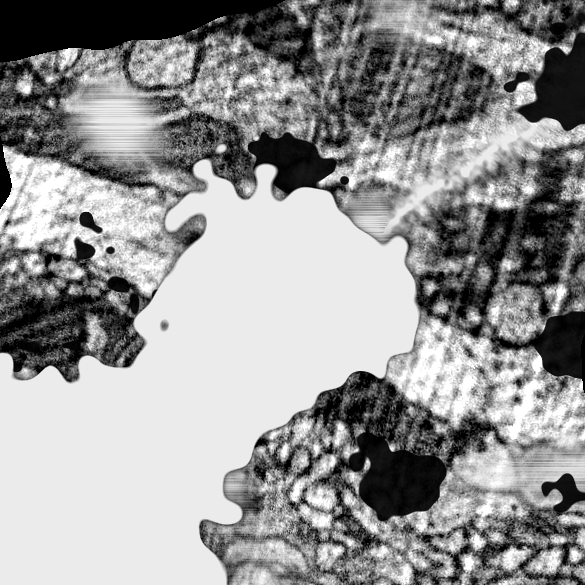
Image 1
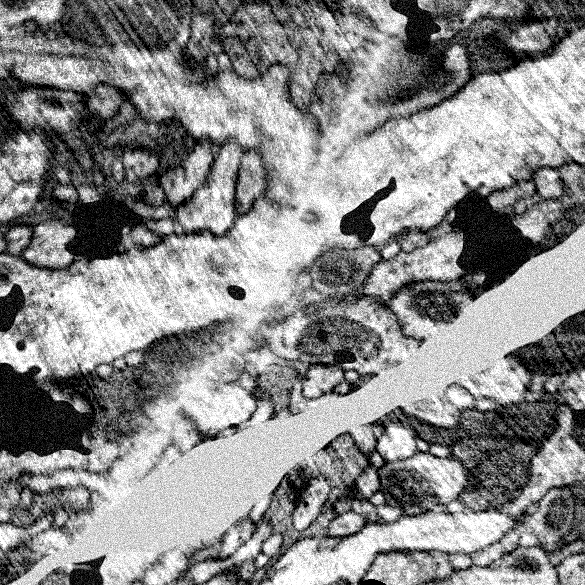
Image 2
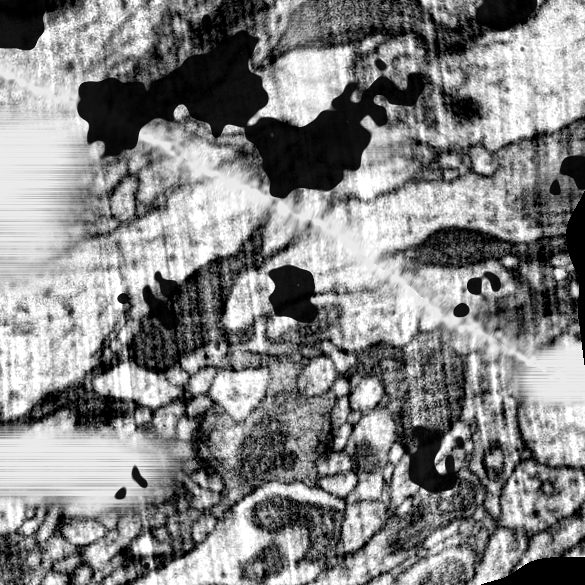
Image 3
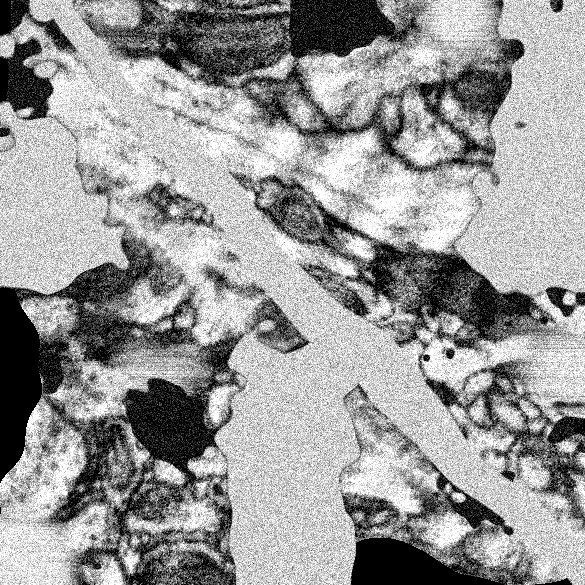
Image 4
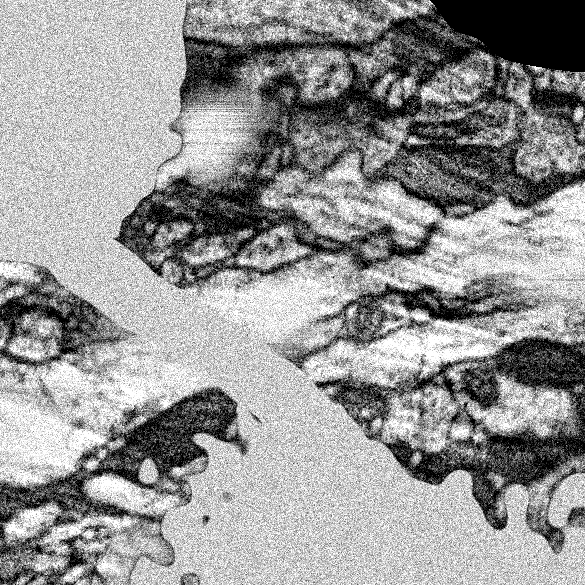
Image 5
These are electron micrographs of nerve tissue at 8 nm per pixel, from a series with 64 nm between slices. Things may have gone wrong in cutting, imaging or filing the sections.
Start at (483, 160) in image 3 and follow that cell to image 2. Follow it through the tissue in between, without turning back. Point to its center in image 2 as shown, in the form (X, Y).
(549, 183)

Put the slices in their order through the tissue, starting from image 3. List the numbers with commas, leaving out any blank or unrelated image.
3, 5, 4, 2, 1

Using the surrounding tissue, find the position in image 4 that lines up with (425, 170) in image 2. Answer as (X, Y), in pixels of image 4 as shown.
(209, 128)

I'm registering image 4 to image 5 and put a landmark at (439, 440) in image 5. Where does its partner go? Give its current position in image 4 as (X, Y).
(199, 326)

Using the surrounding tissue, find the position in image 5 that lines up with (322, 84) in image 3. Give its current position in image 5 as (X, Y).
(419, 231)

